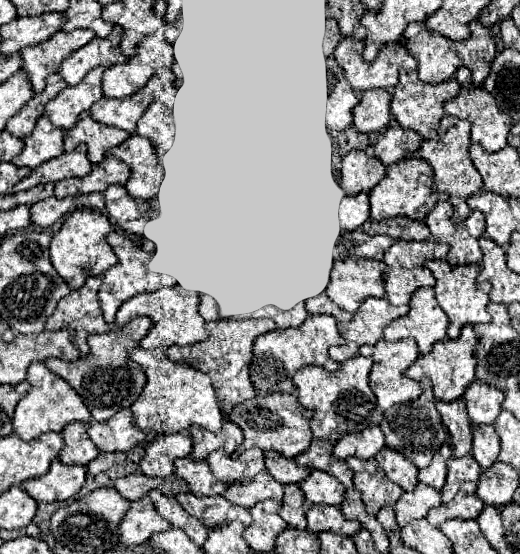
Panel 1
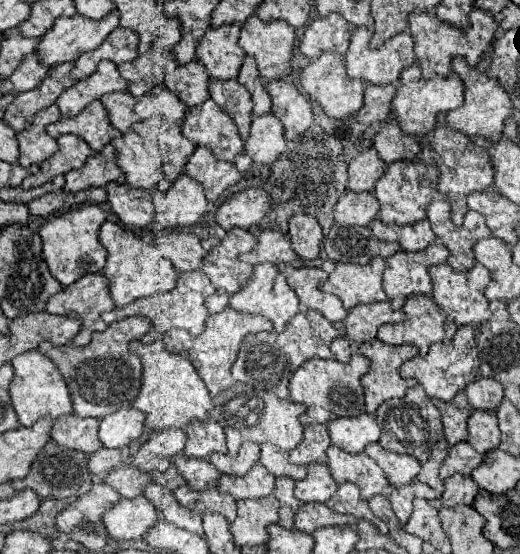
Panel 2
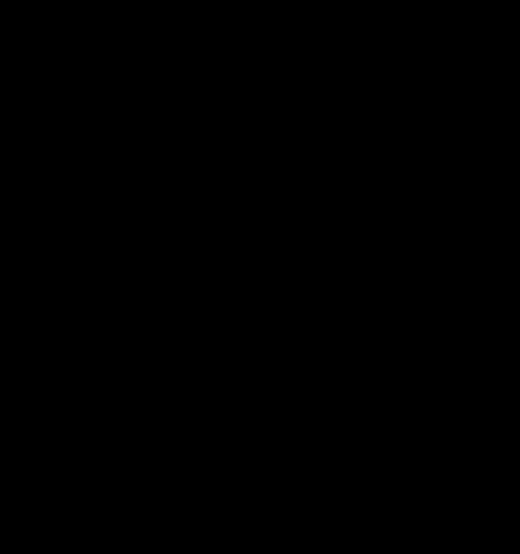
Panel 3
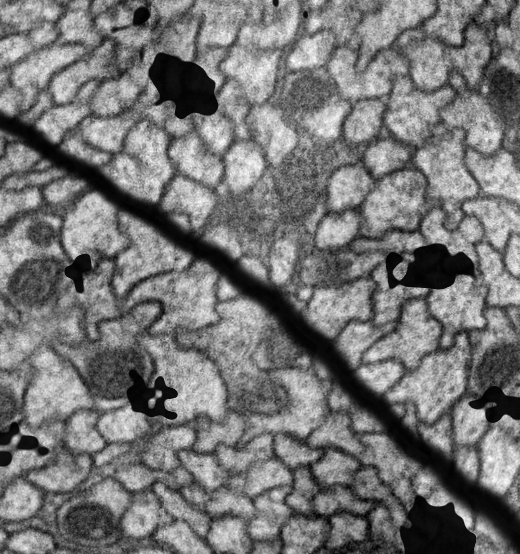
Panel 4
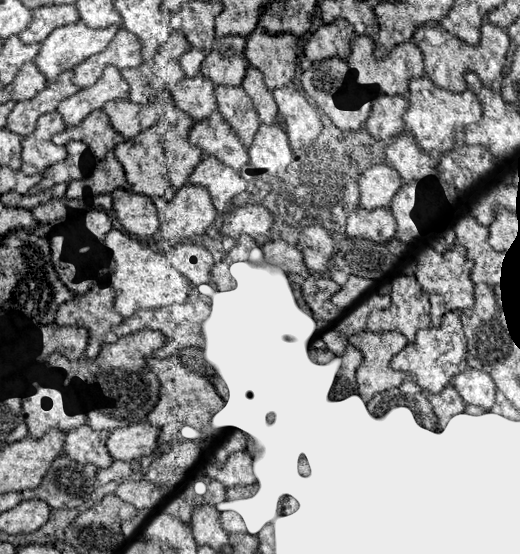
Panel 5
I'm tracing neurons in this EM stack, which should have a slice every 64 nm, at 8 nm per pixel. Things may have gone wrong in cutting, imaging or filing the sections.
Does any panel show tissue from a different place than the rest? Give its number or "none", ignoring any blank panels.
none

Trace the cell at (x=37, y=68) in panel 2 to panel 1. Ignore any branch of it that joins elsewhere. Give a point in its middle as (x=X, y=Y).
(x=5, y=100)

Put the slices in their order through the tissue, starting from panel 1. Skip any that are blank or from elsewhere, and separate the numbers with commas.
1, 4, 5, 2

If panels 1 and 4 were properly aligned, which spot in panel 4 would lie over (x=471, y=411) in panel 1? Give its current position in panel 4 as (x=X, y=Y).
(x=455, y=433)

